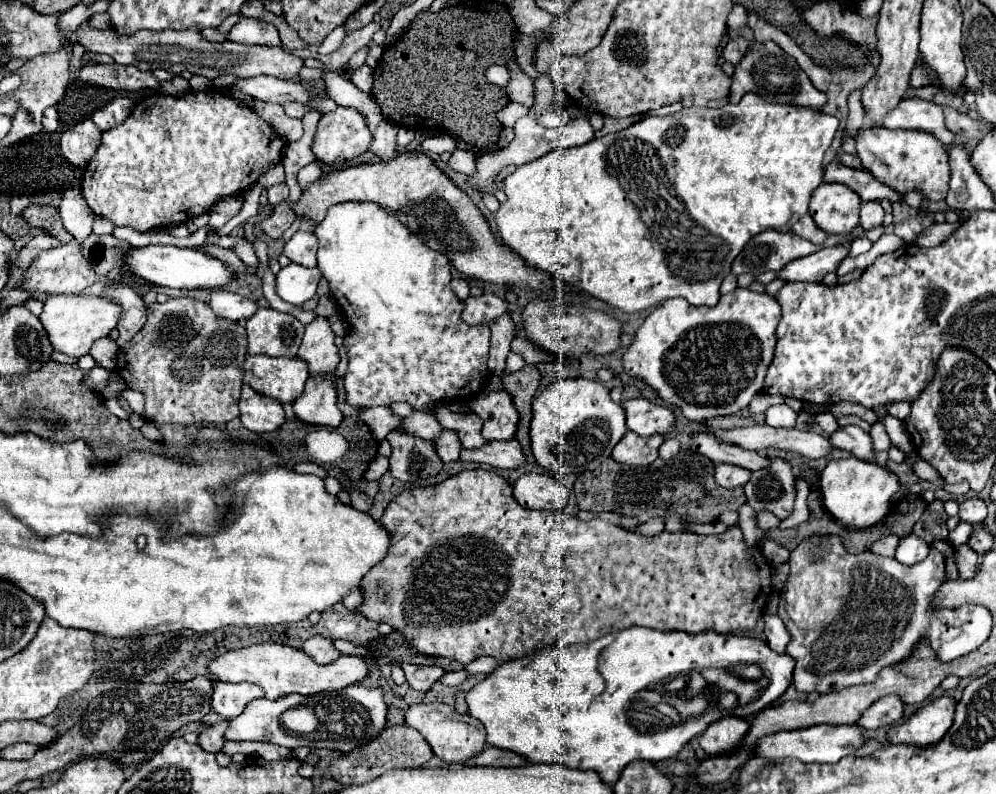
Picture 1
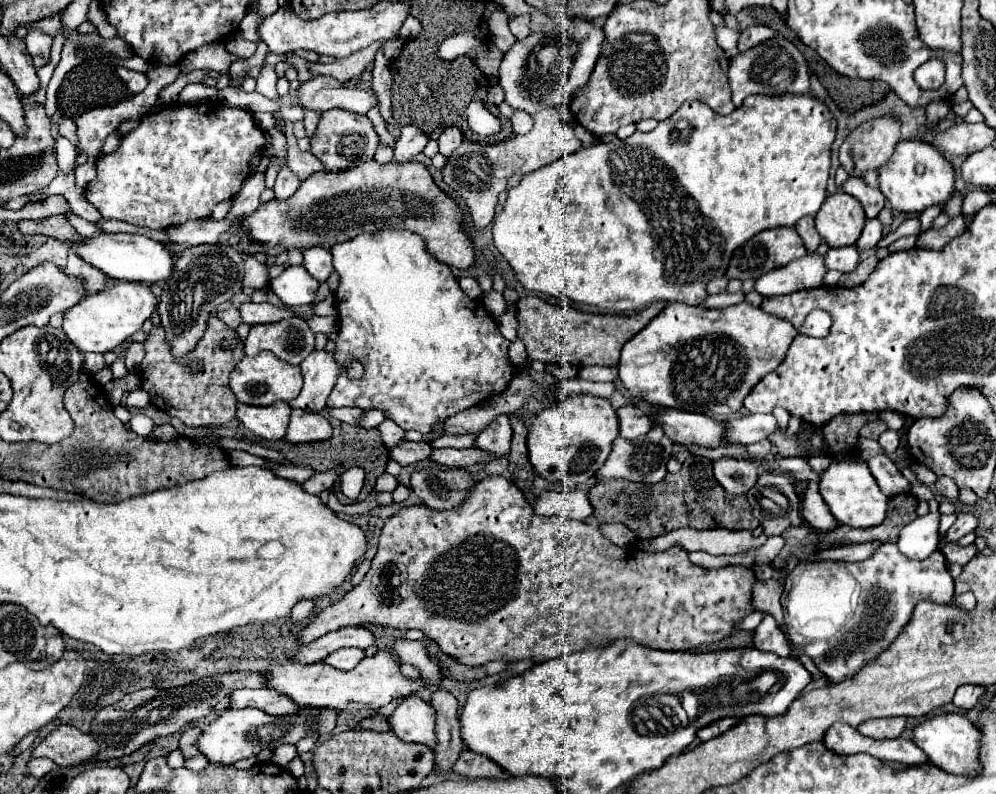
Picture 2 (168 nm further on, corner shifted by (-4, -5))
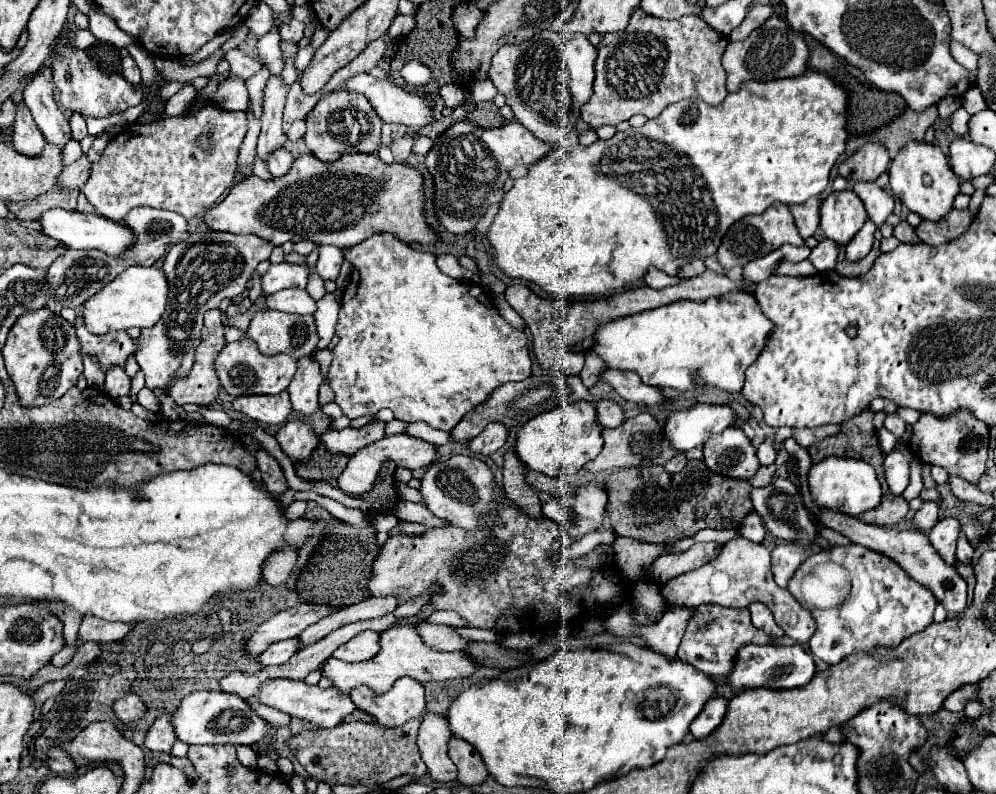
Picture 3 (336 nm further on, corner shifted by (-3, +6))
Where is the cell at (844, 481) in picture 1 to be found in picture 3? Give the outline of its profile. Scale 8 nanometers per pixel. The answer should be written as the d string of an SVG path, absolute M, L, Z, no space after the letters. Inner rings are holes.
M826 457L820 463L812 465L808 473L808 487L812 501L818 507L828 511L838 511L850 517L858 517L860 513L878 507L882 495L874 467L864 461L846 459L846 457Z

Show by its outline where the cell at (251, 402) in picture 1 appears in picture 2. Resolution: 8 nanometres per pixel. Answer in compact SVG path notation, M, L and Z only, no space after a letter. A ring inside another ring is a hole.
M275 402L271 406L251 406L237 404L237 418L245 424L249 432L265 440L281 440L287 432L291 406L285 402Z

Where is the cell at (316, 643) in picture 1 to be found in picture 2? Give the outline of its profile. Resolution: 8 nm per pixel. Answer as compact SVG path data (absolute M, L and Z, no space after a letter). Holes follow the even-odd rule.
M341 648L331 652L323 662L337 668L337 670L353 670L355 664L361 662L361 658L365 658L365 652L359 648Z

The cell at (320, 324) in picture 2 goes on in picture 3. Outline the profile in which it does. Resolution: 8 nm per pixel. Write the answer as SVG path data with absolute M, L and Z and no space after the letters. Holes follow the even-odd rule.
M282 289L274 293L272 297L264 299L268 309L284 311L284 313L302 313L302 315L314 315L316 301L308 295L306 289Z

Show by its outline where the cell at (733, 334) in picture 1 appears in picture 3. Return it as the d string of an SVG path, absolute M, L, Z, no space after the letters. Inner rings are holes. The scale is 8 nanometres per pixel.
M732 291L718 297L708 297L704 301L676 301L662 305L644 313L634 313L632 317L620 317L616 321L606 321L596 327L596 345L592 353L598 355L608 367L634 371L646 385L654 387L674 387L678 391L700 389L704 385L720 387L726 391L740 391L744 385L744 371L756 361L770 333L770 319L764 317L756 297L748 291Z

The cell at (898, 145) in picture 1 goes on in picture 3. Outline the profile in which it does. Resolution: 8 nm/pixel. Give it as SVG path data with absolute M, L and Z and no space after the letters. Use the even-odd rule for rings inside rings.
M908 143L890 163L890 189L912 213L928 221L940 221L954 209L954 197L960 193L960 179L952 173L940 147L928 143Z

